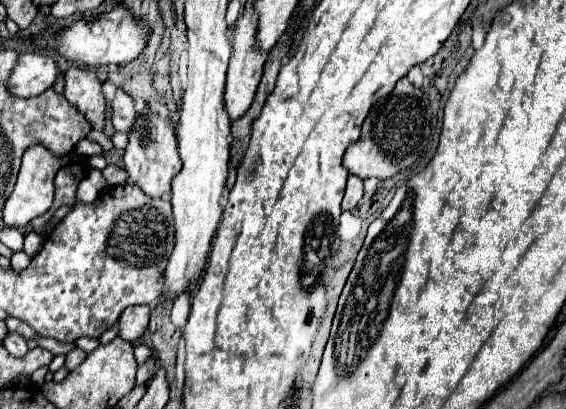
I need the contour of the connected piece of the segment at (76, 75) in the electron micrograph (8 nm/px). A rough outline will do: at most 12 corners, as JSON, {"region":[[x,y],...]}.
{"region":[[88,68],[64,72],[64,96],[102,130],[106,100]]}

